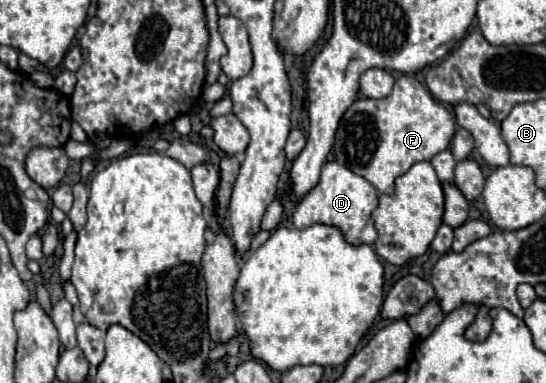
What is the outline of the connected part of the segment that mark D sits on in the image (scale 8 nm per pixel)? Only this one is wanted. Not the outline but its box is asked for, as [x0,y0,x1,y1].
[294,161,378,245]

